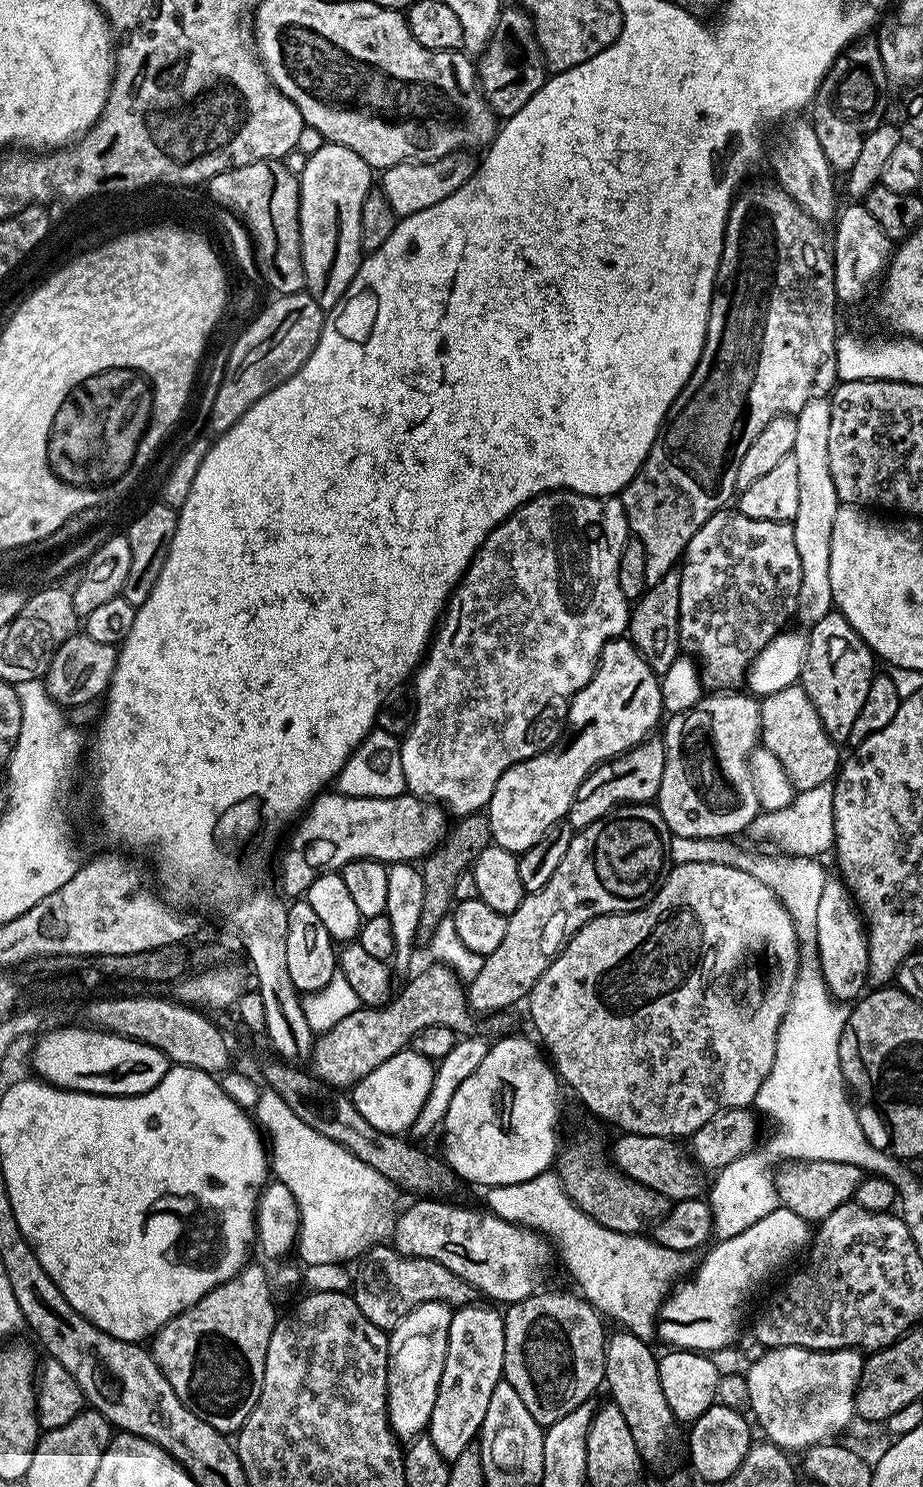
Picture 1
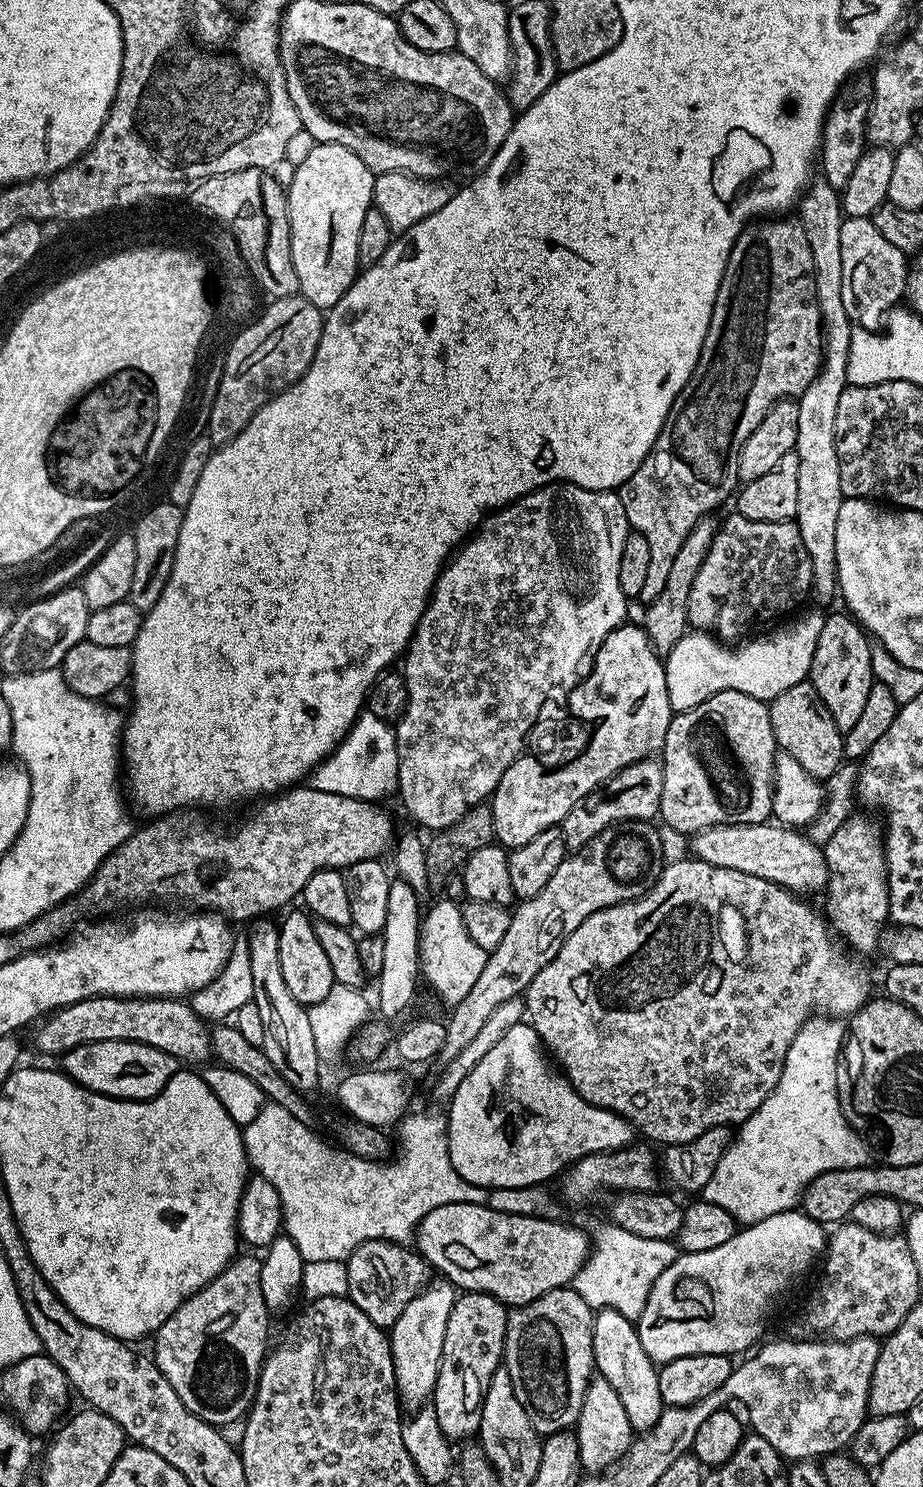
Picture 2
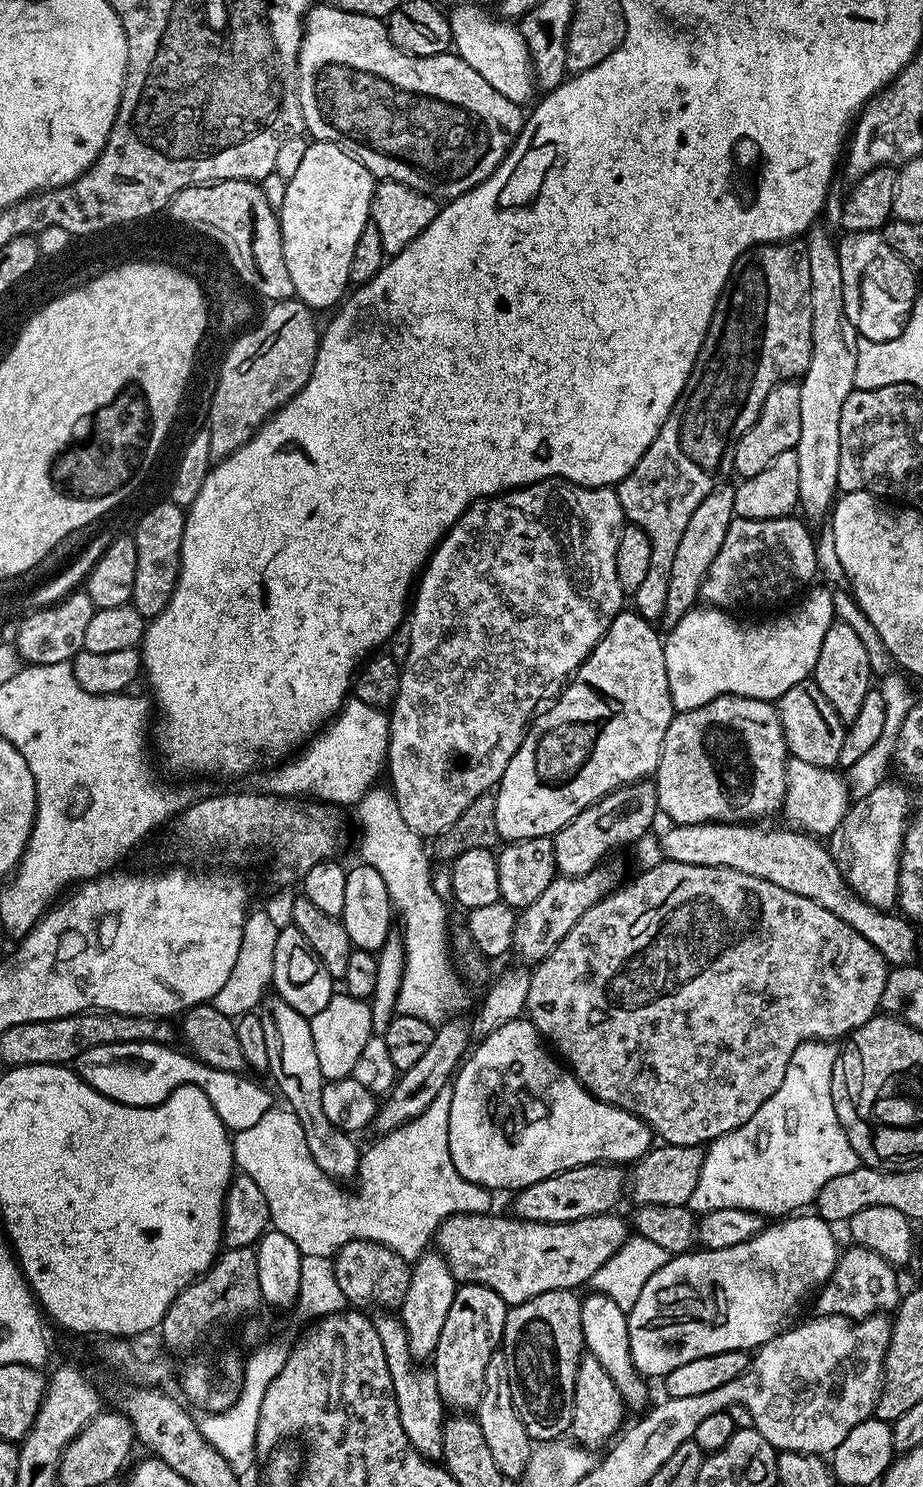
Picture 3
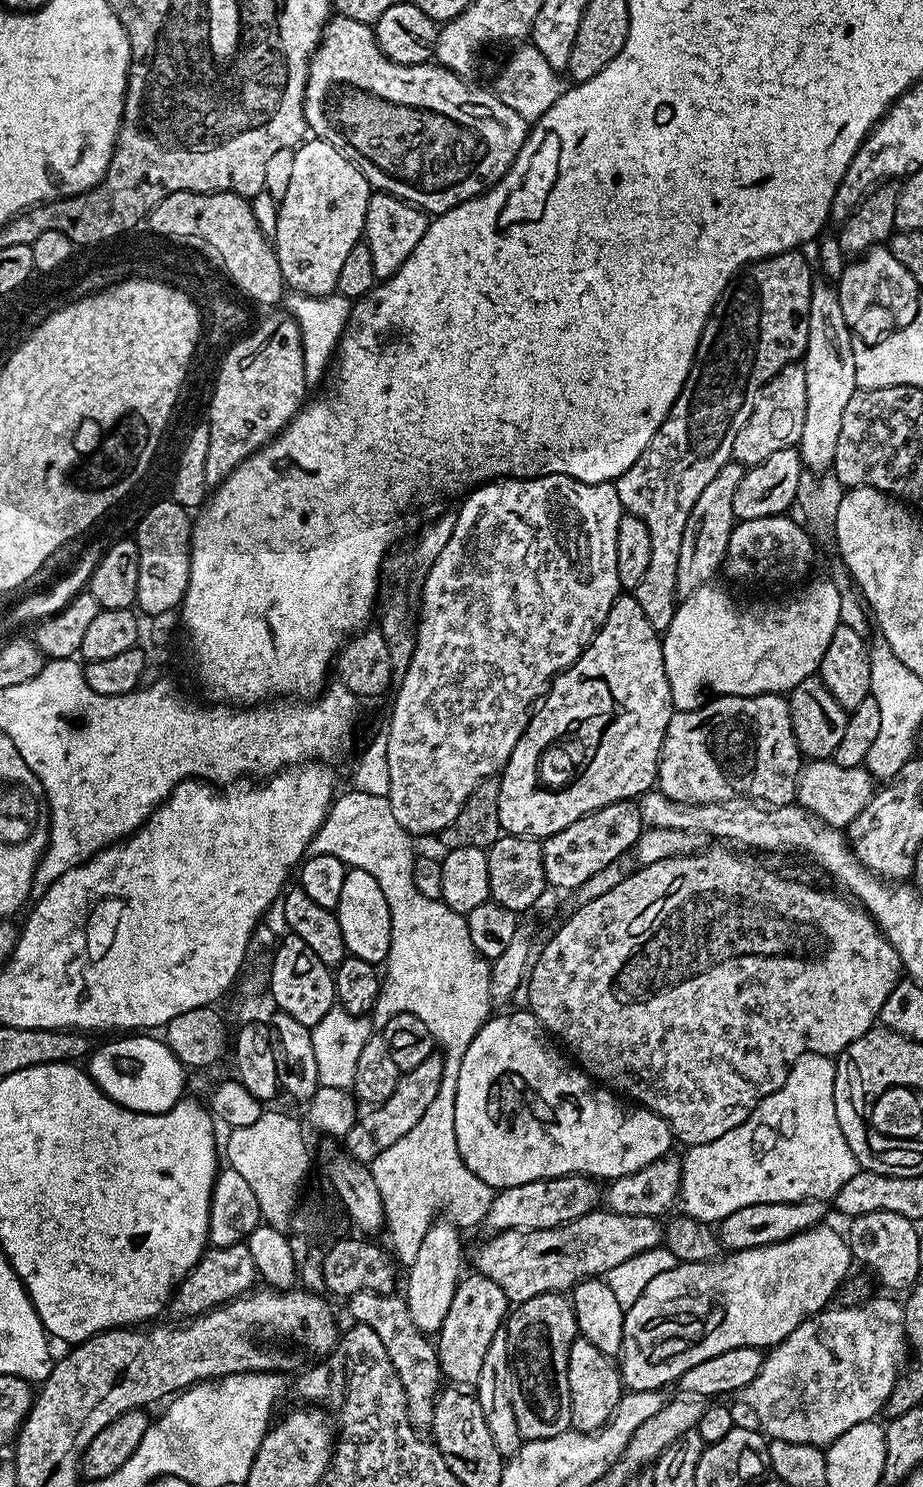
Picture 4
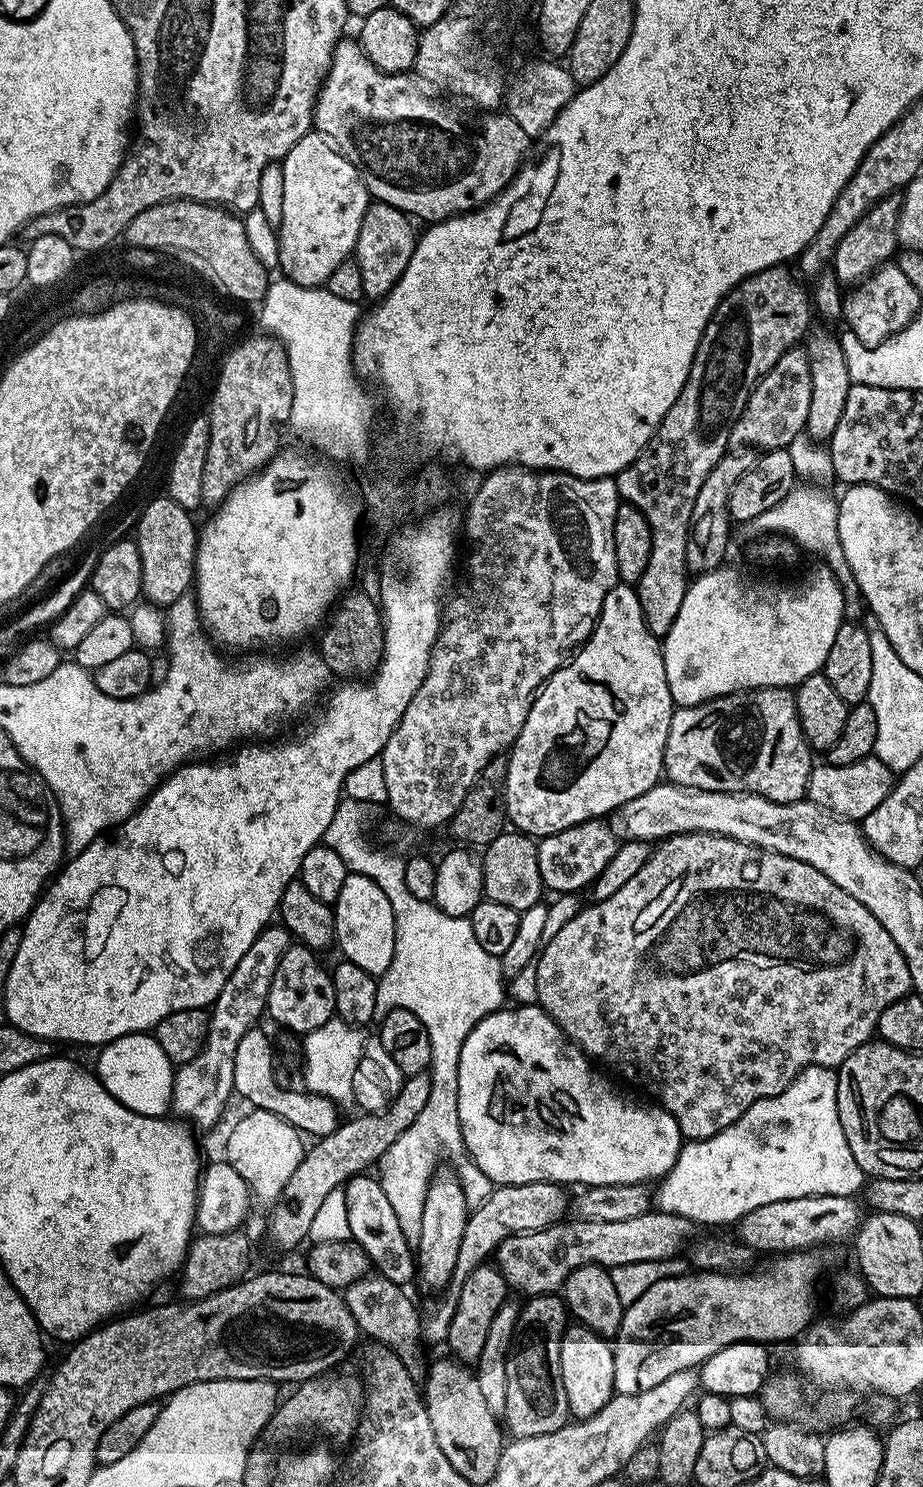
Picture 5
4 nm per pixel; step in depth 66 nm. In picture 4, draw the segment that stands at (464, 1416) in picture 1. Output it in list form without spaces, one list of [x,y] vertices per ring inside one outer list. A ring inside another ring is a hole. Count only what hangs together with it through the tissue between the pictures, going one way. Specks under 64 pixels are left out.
[[[479,1274],[471,1275],[465,1275],[457,1284],[454,1302],[450,1302],[450,1310],[446,1313],[446,1318],[434,1340],[441,1377],[452,1386],[476,1385],[482,1374],[482,1362],[486,1359],[486,1346],[490,1346],[490,1342],[494,1342],[494,1334],[501,1331],[510,1312],[510,1302],[506,1298],[506,1294],[502,1294],[502,1286],[498,1286],[498,1282],[490,1282],[490,1278]]]

